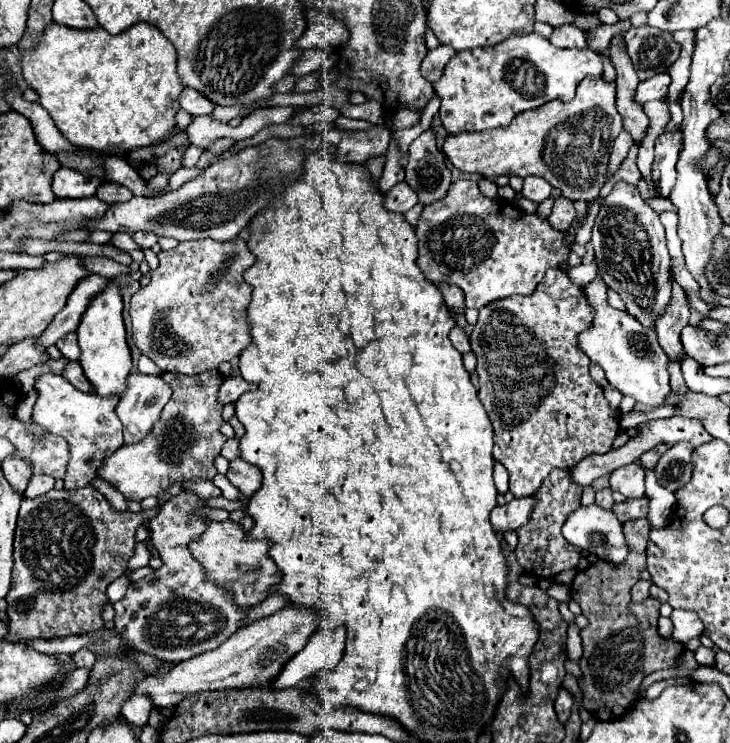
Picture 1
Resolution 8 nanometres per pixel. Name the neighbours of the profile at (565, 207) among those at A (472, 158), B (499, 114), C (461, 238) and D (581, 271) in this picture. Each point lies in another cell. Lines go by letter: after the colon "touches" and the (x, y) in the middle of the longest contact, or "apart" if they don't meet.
A: touches (567, 198)
B: apart
C: touches (554, 226)
D: apart

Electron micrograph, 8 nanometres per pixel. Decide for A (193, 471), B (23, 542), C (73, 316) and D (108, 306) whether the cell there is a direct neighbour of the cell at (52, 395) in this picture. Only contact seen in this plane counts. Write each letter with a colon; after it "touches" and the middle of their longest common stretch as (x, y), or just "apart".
A: touches (106, 458)
B: touches (76, 488)
C: apart
D: touches (106, 396)

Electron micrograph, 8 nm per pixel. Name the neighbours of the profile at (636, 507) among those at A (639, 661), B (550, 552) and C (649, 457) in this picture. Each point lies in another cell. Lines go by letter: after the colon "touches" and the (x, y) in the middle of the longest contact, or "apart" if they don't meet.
A: touches (634, 519)
B: apart
C: apart

